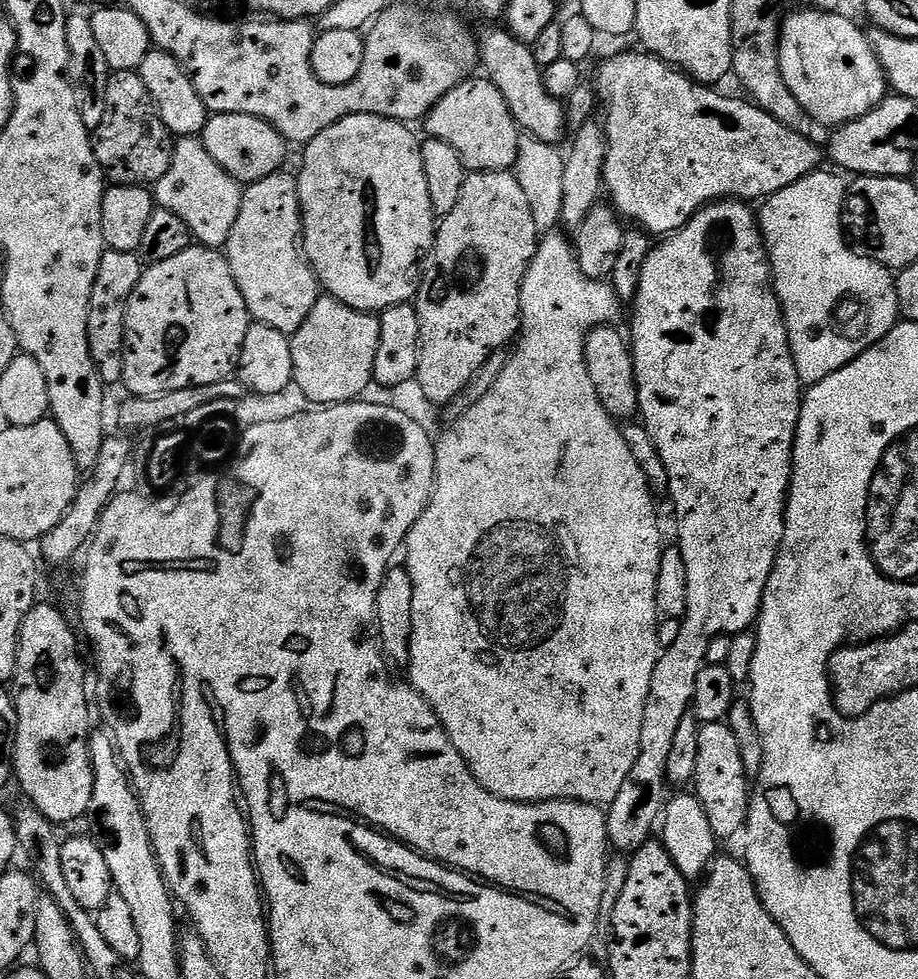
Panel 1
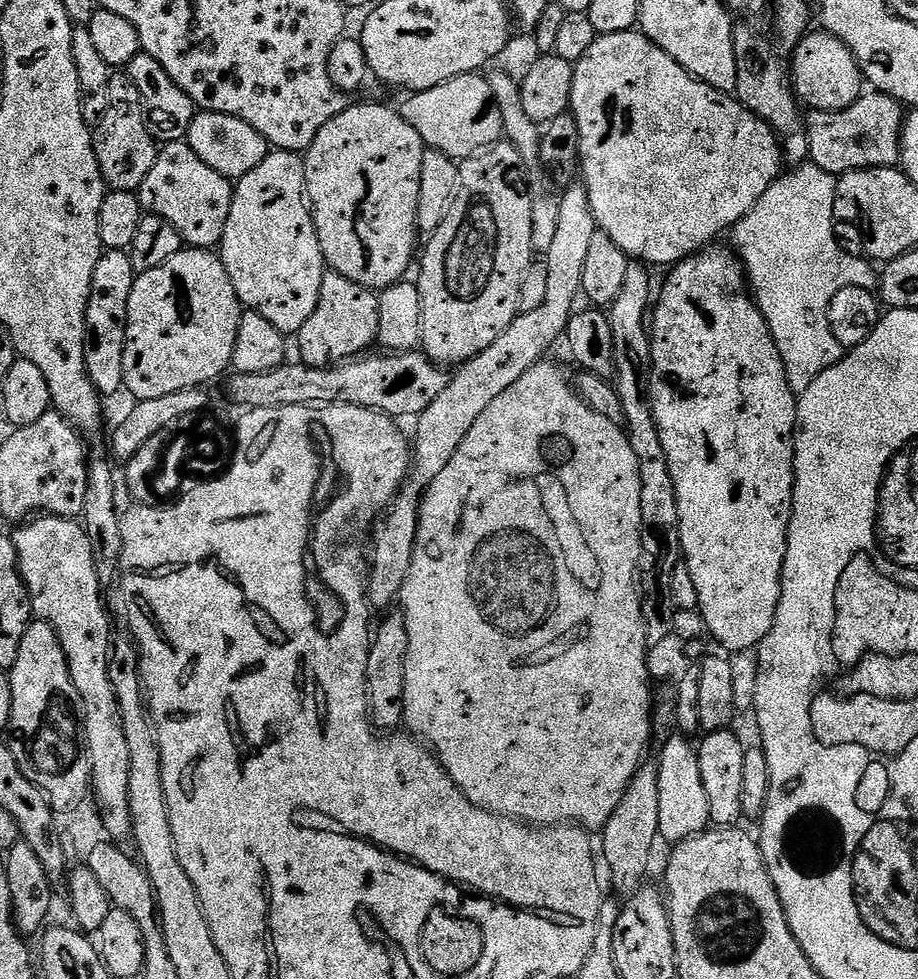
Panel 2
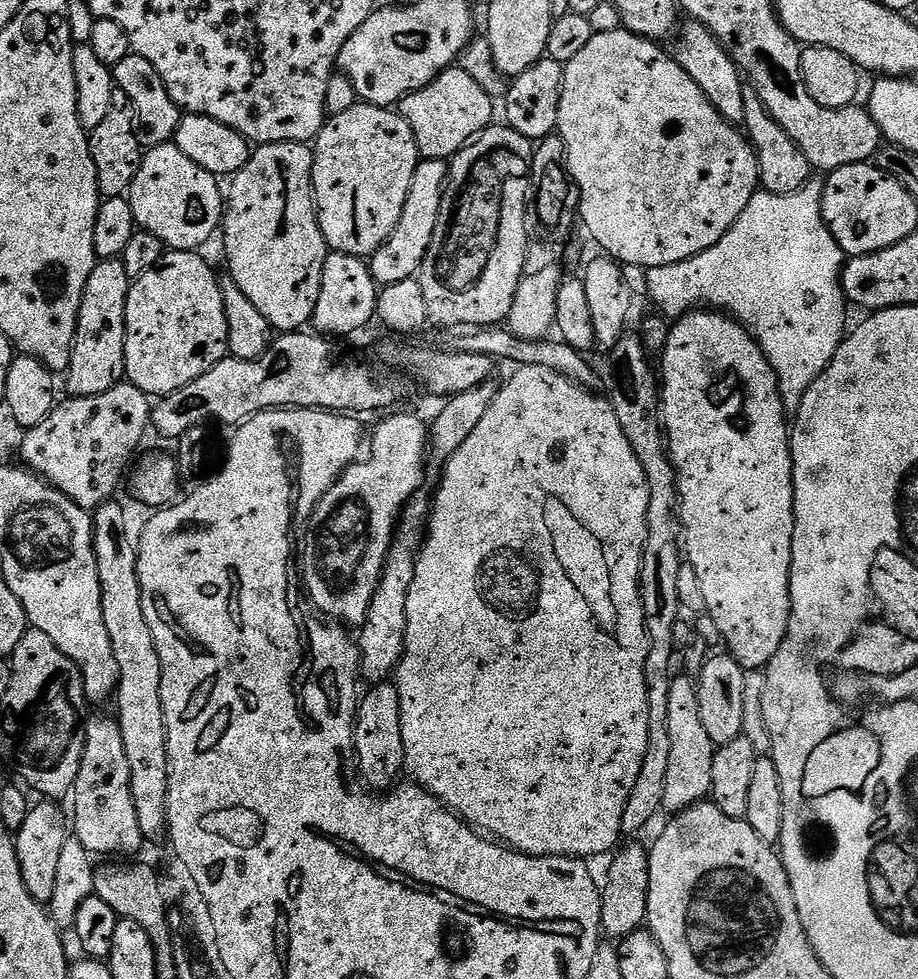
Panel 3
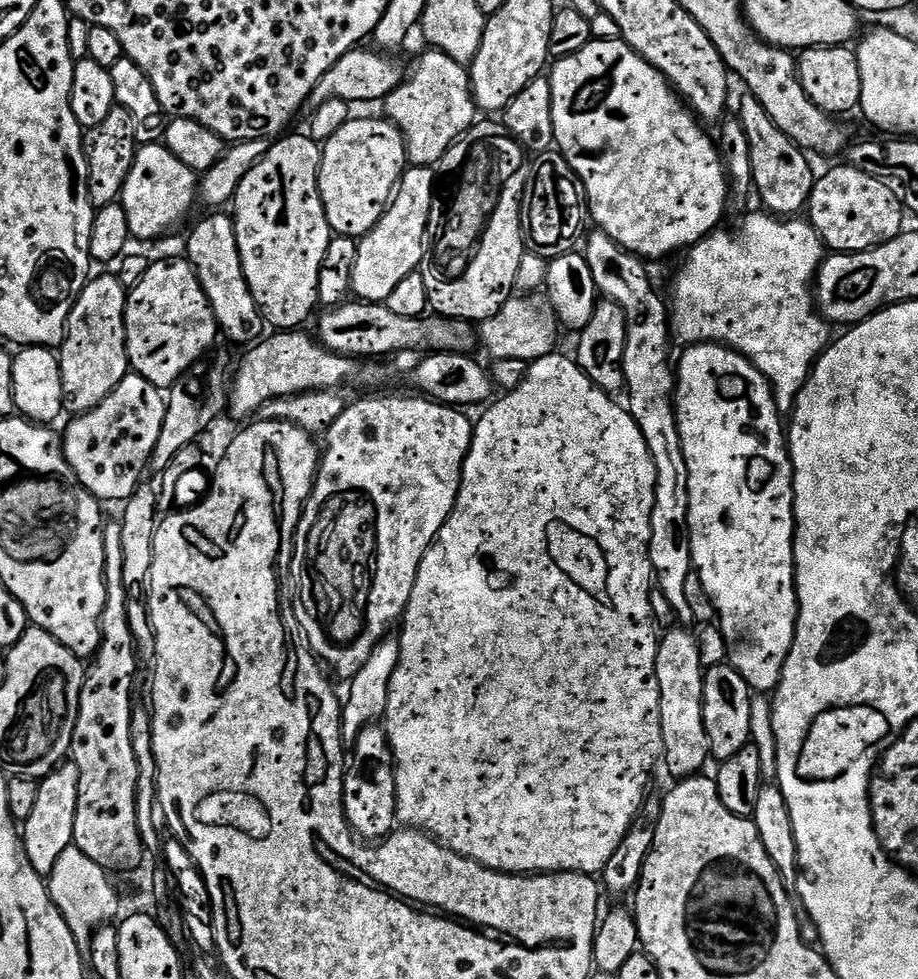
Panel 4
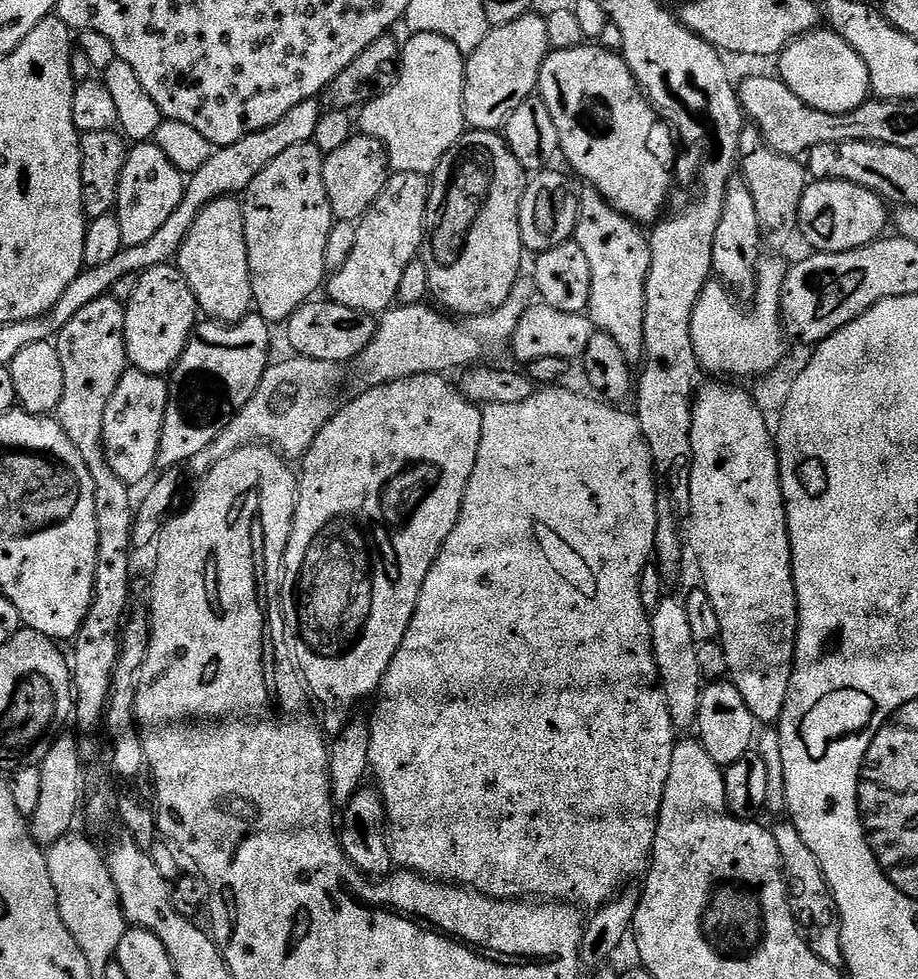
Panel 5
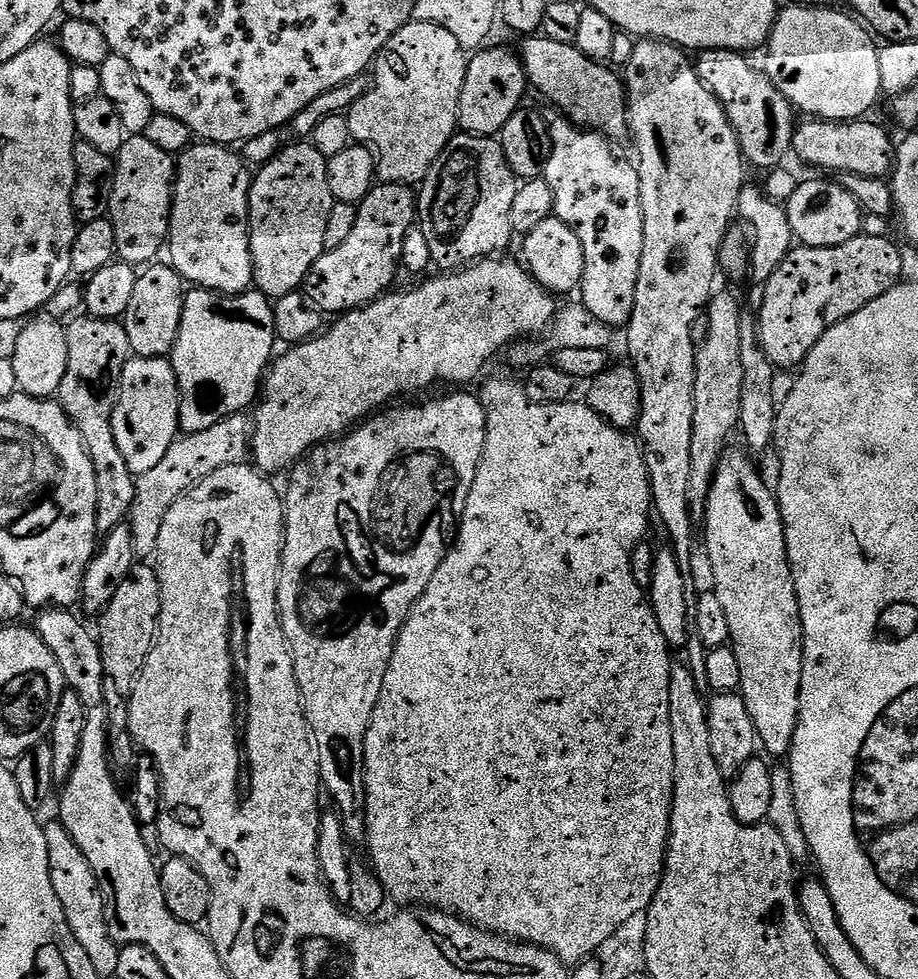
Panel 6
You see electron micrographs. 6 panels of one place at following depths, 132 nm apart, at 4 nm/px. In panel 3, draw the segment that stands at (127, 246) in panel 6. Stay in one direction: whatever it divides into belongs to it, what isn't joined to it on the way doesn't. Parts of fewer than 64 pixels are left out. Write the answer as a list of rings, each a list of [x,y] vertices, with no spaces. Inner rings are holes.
[[[174,142],[149,148],[143,153],[138,174],[126,193],[130,210],[134,210],[137,229],[154,234],[165,249],[194,252],[212,235],[219,233],[224,219],[226,196],[220,192],[221,181],[211,176],[198,162],[186,158]]]

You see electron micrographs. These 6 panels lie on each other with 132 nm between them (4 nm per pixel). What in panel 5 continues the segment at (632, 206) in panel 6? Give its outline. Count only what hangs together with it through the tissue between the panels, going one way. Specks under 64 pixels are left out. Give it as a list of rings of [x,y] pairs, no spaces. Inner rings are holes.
[[[586,191],[579,193],[580,213],[574,237],[590,261],[592,290],[586,315],[599,331],[615,337],[629,358],[636,358],[644,351],[646,282],[652,258],[650,240],[641,225],[624,216],[599,192]]]

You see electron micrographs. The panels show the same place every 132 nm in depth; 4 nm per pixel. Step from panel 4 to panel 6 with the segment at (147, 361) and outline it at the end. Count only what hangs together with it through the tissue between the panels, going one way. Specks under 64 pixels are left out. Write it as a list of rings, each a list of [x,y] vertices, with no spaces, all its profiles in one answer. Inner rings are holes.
[[[153,263],[145,267],[137,275],[134,295],[130,297],[130,306],[126,306],[126,314],[122,318],[126,338],[130,338],[130,346],[137,356],[162,356],[167,357],[171,353],[174,342],[178,338],[178,326],[182,322],[182,306],[184,305],[184,294],[186,281],[167,263]]]

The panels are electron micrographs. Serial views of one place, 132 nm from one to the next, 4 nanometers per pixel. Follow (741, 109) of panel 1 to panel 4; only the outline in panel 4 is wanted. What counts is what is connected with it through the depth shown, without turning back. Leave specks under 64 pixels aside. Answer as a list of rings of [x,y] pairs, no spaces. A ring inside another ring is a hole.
[[[593,39],[574,55],[559,57],[551,68],[554,144],[576,171],[584,187],[587,215],[599,231],[653,262],[679,248],[691,248],[721,227],[730,185],[717,141],[704,133],[705,125],[658,69],[621,39]]]

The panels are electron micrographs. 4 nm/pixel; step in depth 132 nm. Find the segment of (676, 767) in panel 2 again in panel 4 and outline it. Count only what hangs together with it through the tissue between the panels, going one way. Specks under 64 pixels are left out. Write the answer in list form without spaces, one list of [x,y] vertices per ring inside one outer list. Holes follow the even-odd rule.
[[[675,626],[667,629],[660,636],[660,649],[656,659],[658,674],[658,690],[660,691],[660,709],[662,710],[662,738],[664,739],[663,763],[668,763],[668,772],[672,778],[687,778],[705,771],[704,763],[709,763],[708,735],[704,725],[702,706],[704,705],[704,673],[706,671],[700,662],[700,645],[697,637],[692,636],[687,627]]]

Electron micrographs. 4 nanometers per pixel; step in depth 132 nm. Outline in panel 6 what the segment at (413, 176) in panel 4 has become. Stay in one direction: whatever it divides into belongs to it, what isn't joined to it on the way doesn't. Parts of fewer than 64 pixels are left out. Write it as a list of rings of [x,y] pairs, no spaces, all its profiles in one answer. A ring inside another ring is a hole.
[[[377,183],[366,199],[358,205],[354,231],[346,237],[342,246],[325,250],[314,262],[310,274],[304,279],[302,290],[310,298],[310,302],[321,313],[336,312],[343,314],[353,308],[362,308],[373,304],[380,296],[385,295],[393,287],[392,279],[396,276],[396,268],[401,267],[402,246],[406,242],[406,234],[418,220],[418,196],[407,184]]]

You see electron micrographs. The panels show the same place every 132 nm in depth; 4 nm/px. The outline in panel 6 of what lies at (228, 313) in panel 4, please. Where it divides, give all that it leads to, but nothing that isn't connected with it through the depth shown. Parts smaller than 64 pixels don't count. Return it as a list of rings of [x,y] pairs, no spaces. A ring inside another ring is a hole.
[[[196,142],[179,153],[175,161],[176,182],[166,245],[170,267],[184,281],[222,296],[238,296],[254,284],[248,233],[248,199],[253,173],[249,165],[232,152],[235,151],[223,144]]]

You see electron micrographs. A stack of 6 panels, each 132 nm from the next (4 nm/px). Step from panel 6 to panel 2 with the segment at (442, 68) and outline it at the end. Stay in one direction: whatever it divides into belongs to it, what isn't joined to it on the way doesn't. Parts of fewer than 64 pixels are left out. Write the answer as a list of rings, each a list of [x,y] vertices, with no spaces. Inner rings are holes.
[[[473,74],[450,78],[425,92],[413,92],[407,98],[409,100],[404,105],[399,105],[399,114],[402,118],[406,118],[406,122],[410,122],[410,126],[414,126],[414,130],[418,130],[425,149],[441,152],[459,162],[475,156],[477,152],[482,152],[493,144],[501,143],[504,136],[502,110],[498,110],[498,102],[494,98],[492,87],[483,75]]]

